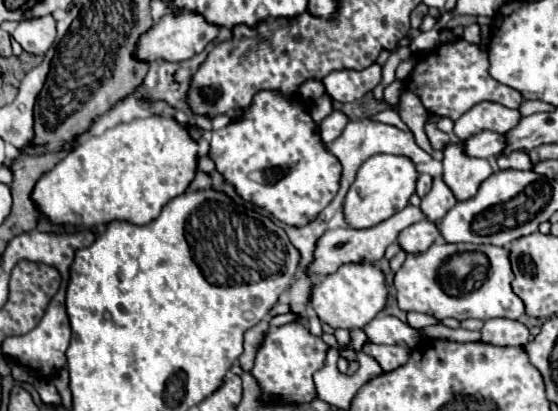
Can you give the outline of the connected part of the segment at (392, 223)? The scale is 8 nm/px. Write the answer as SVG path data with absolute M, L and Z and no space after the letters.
M407 205L405 209L397 211L395 215L391 215L389 219L377 223L375 227L369 229L351 229L351 227L341 227L341 229L329 229L325 231L325 235L317 241L317 249L315 249L315 261L309 265L309 275L329 275L335 273L341 265L345 263L375 263L383 257L385 249L395 243L399 231L403 231L405 227L421 221L421 209Z

